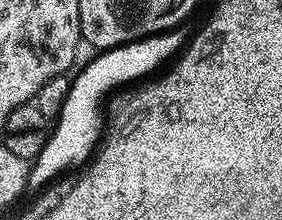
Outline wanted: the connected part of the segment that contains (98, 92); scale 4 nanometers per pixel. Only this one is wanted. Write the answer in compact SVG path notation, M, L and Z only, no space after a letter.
M176 27L170 31L164 31L159 34L149 35L146 38L138 38L135 41L125 42L121 46L115 46L110 50L102 51L95 57L70 83L67 96L61 106L59 114L54 121L54 128L49 136L45 138L37 156L32 161L29 170L27 187L30 191L40 191L47 182L51 181L57 174L61 173L65 168L69 168L75 164L86 163L92 157L96 146L98 145L103 125L99 120L99 104L103 96L127 82L137 80L159 67L171 54L176 55L178 50L186 43L188 32L183 30L184 27Z

